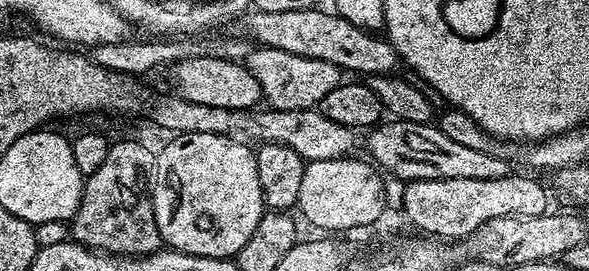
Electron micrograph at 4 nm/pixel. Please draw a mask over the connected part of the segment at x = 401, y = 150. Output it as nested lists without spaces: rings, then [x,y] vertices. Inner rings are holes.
[[[394,118],[380,122],[366,133],[366,155],[384,173],[399,177],[403,181],[428,180],[429,178],[505,178],[512,175],[513,168],[508,161],[495,158],[484,151],[461,146],[443,134],[434,123],[418,124]]]

